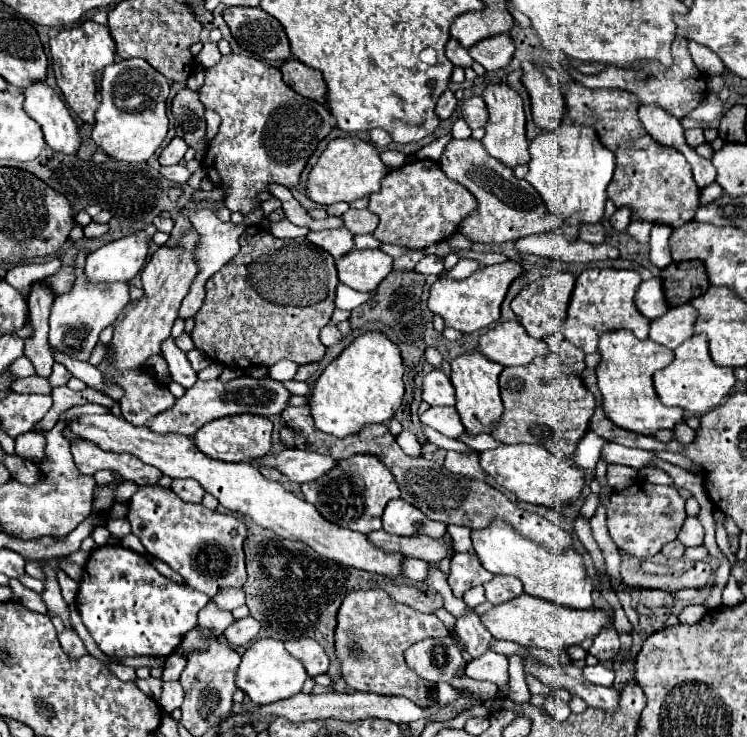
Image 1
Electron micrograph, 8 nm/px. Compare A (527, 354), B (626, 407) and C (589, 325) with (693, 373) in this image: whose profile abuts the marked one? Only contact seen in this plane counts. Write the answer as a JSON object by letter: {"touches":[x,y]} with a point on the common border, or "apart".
{"A":"apart","B":{"touches":[656,391]},"C":"apart"}

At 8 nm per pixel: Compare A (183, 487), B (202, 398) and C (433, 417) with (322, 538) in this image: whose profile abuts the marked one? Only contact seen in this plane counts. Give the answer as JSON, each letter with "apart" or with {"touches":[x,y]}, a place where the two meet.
{"A":{"touches":[194,480]},"B":{"touches":[167,433]},"C":"apart"}

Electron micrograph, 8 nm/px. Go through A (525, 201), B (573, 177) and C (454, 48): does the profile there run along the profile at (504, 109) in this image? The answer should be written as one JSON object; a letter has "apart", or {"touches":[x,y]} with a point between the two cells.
{"A":{"touches":[493,156]},"B":{"touches":[528,152]},"C":"apart"}

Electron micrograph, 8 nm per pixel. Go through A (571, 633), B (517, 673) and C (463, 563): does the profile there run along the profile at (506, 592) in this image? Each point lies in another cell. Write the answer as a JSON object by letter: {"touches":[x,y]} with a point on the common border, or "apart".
{"A":{"touches":[509,600]},"B":"apart","C":{"touches":[488,580]}}

